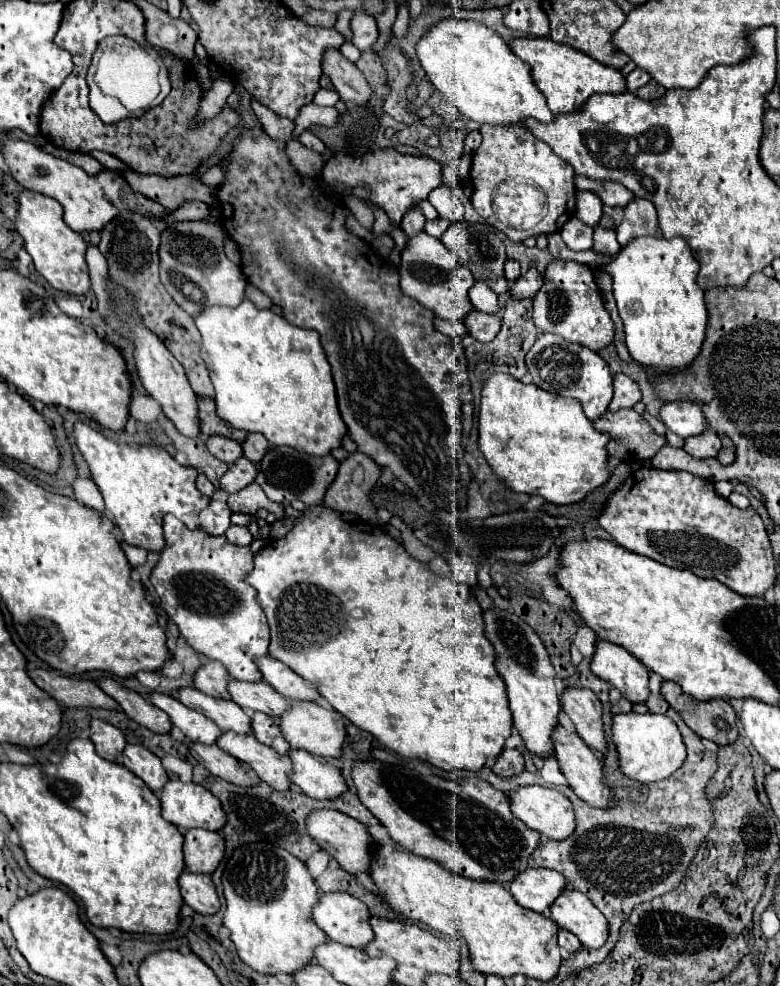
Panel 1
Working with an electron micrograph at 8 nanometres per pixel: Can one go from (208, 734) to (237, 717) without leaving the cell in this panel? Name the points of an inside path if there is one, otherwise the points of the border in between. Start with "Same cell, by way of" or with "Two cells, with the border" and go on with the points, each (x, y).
Two cells, with the border (174, 695), (186, 707), (199, 711), (208, 719), (211, 719), (223, 732)

